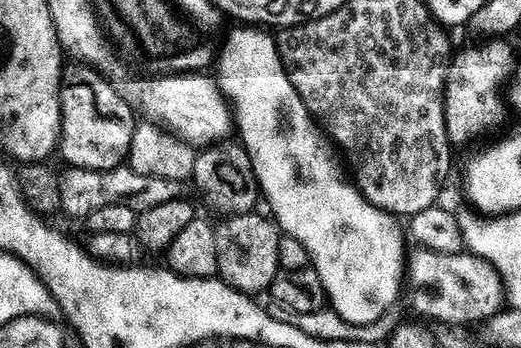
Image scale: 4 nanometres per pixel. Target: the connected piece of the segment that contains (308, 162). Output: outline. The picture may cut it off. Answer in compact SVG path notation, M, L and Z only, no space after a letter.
M261 27L237 28L241 29L235 30L226 41L224 38L220 46L215 61L215 80L232 108L236 132L241 132L240 144L252 157L252 176L256 177L257 184L261 186L264 200L269 200L274 213L272 216L282 234L296 238L302 250L311 258L312 268L320 277L324 292L329 292L332 312L356 327L373 325L396 303L401 293L401 281L403 285L406 276L407 237L402 222L392 213L376 209L352 180L346 177L345 181L340 163L333 158L330 138L293 86L278 42L275 37L273 41L269 34L272 32Z

